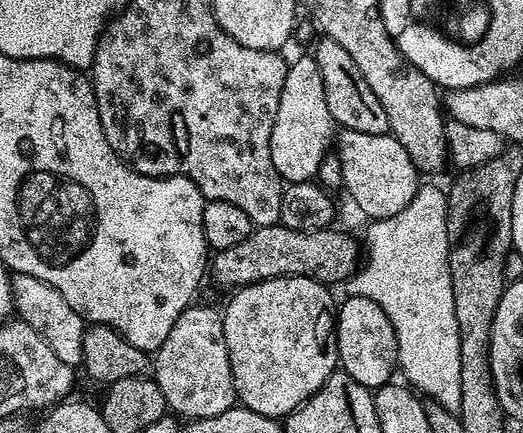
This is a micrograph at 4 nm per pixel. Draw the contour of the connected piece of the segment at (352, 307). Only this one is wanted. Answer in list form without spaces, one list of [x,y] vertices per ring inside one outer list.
[[[362,296],[345,297],[335,315],[335,334],[339,365],[346,374],[369,390],[387,385],[391,374],[398,366],[396,333],[382,308],[372,300]]]

